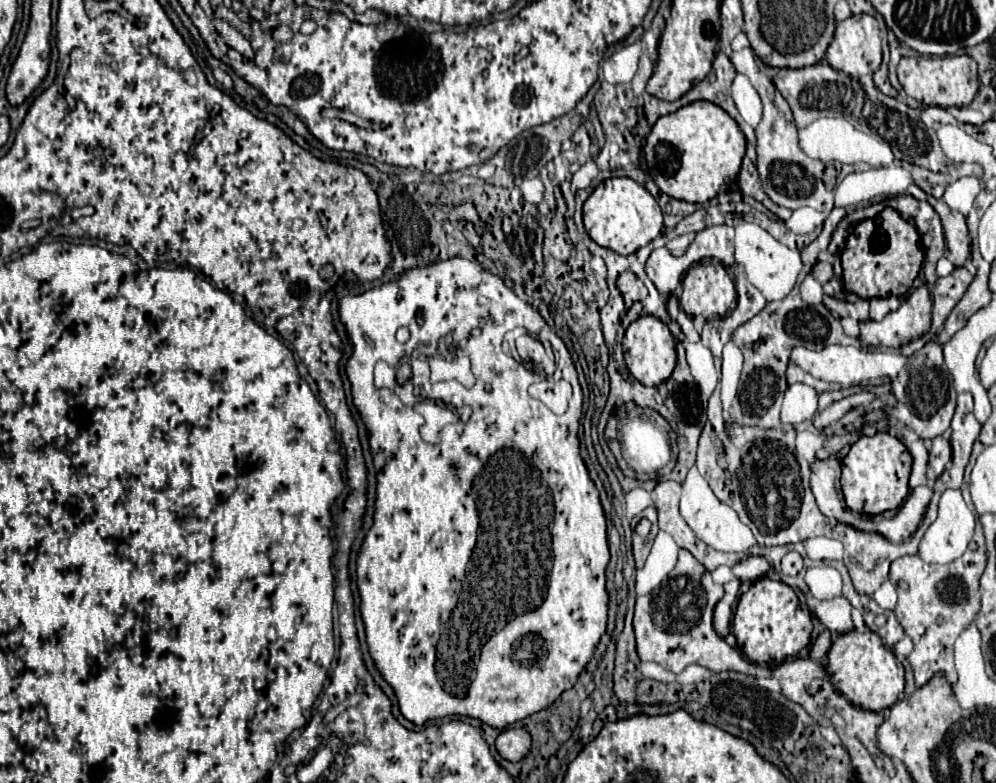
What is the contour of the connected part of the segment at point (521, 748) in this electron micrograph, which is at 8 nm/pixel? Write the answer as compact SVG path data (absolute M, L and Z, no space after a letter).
M510 728L510 730L506 730L506 732L502 732L498 736L496 748L498 748L498 752L500 752L502 758L506 758L510 762L518 762L530 750L530 736L524 730Z

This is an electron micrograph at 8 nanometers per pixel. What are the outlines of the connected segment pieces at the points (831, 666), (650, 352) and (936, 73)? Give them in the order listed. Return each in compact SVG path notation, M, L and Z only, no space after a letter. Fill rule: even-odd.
M846 632L836 638L828 652L826 670L830 672L830 682L838 692L842 692L854 706L880 712L894 706L904 692L904 666L894 656L894 652L882 644L880 636L866 632Z
M640 316L628 326L622 346L624 346L626 366L640 384L656 386L668 380L668 376L672 376L674 366L676 366L676 342L662 320L656 320L654 316Z
M962 54L962 56L950 56L950 58L902 58L898 64L898 80L904 88L904 92L918 102L926 106L968 106L980 88L978 68L976 62Z

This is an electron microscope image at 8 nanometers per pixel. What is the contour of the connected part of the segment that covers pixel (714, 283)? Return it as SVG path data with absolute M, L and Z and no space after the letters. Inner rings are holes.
M700 262L684 276L680 308L688 316L702 316L706 320L710 316L726 316L734 304L734 282L720 262Z

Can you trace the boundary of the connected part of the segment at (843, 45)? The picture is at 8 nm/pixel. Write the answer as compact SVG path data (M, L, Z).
M858 14L858 16L850 16L850 18L838 22L834 40L826 52L826 60L838 72L844 72L844 74L858 79L862 86L870 84L870 82L874 84L872 75L869 74L874 74L882 62L882 38L880 38L876 18L868 16L868 14Z

